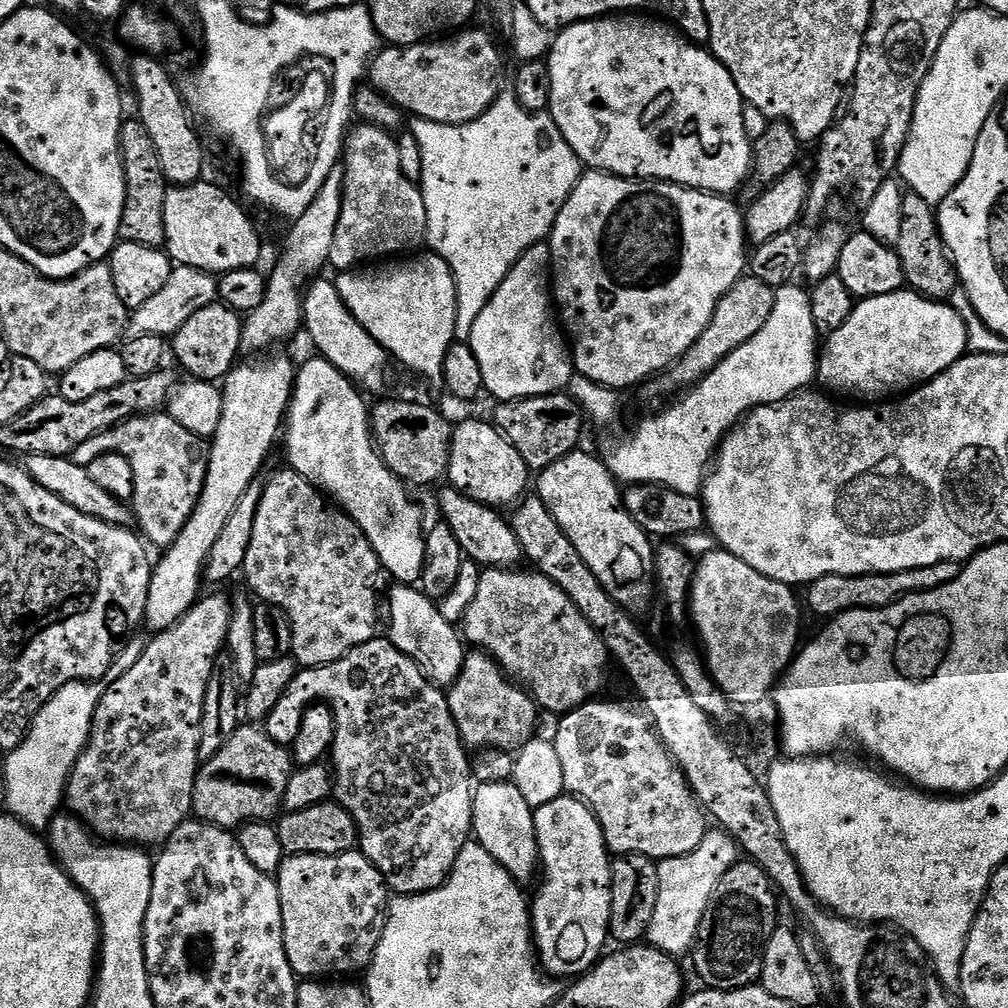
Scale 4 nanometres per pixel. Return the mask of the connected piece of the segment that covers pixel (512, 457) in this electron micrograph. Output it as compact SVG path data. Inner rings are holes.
M464 420L452 429L450 462L447 483L462 494L474 498L474 502L489 504L491 508L504 510L507 504L515 505L524 499L530 488L530 470L522 462L522 454L510 446L510 442L496 429L495 423L484 420Z

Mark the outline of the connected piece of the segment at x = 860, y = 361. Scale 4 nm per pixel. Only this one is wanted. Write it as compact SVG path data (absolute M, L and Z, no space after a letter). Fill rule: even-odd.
M901 290L872 296L859 301L853 307L850 318L846 318L842 330L827 337L828 344L818 356L818 380L829 393L849 392L860 402L880 402L892 398L895 392L907 393L921 384L927 384L935 376L941 376L954 362L958 362L969 351L966 322L950 303L931 300L919 292Z

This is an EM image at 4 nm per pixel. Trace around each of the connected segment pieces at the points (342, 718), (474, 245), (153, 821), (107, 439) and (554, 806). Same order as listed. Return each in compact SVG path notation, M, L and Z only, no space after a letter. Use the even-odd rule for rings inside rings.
M377 638L366 642L362 646L352 648L338 662L327 664L321 668L306 668L297 671L294 682L286 686L286 694L278 698L278 706L269 714L266 721L266 731L268 737L276 744L290 746L302 726L304 711L313 704L326 704L332 709L334 722L338 729L338 752L340 748L340 776L338 772L338 791L335 793L335 803L341 804L349 812L356 823L356 835L358 837L359 851L380 871L382 878L387 882L389 889L396 896L416 896L419 892L433 892L436 888L441 888L448 880L448 875L452 872L452 867L456 864L458 854L464 849L464 845L469 843L472 831L472 793L474 791L474 781L472 779L472 762L469 749L464 740L460 737L458 726L450 714L448 697L436 685L431 684L420 672L420 668L413 660L401 654L392 644L391 639ZM384 780L384 792L379 792L380 783Z
M510 90L501 91L500 97L495 100L491 108L487 108L474 122L435 124L429 120L416 120L413 125L413 128L410 128L410 134L422 150L422 178L418 183L420 193L423 194L426 202L426 222L428 223L426 244L427 247L432 247L429 249L435 255L441 256L448 263L454 274L454 282L456 283L456 340L468 342L472 338L474 322L478 322L478 314L482 314L482 310L486 310L486 302L490 302L490 298L496 293L498 286L502 286L506 274L510 274L510 270L518 262L518 258L522 258L522 254L526 254L526 250L530 250L530 246L547 241L551 237L552 227L566 202L566 198L580 181L582 165L572 147L566 142L566 138L562 138L562 130L558 130L551 115L527 112L517 102L516 96Z
M208 596L197 600L196 605L188 611L183 620L177 622L172 628L164 632L157 632L149 639L144 646L144 655L122 674L122 678L111 681L105 687L102 698L92 715L92 733L88 735L88 745L84 752L76 760L71 774L68 775L68 786L66 789L66 808L71 815L75 816L93 837L104 842L119 842L124 846L163 846L168 843L169 838L182 826L192 812L192 795L196 789L196 774L202 767L200 759L200 723L202 722L202 706L206 702L206 686L210 682L212 672L216 669L221 659L220 651L225 651L228 643L228 627L231 622L232 605L227 596Z
M161 410L147 416L135 416L125 424L94 434L94 438L86 438L82 446L72 451L70 458L78 466L88 468L90 462L102 454L122 454L122 458L134 466L134 520L137 525L140 523L139 535L153 549L168 549L178 534L182 534L204 489L209 445L201 437L190 434L186 426L178 426L167 411Z
M563 794L558 799L549 802L546 806L535 809L536 817L534 818L534 826L536 827L536 837L538 838L538 846L540 847L540 862L539 867L542 869L542 879L539 881L540 889L536 892L536 900L531 901L530 911L532 914L532 935L534 937L534 947L538 957L538 963L547 975L553 978L565 978L564 976L572 976L571 978L579 978L592 971L597 964L600 963L605 955L604 943L609 943L610 933L610 890L612 889L612 860L604 835L602 834L602 826L598 826L598 818L594 818L594 814L587 806L575 796Z

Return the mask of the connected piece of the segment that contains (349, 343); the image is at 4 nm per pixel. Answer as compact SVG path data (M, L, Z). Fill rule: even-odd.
M331 279L312 281L304 297L303 327L319 355L328 360L343 376L355 382L365 393L380 392L388 384L390 357L377 340L356 321L354 314L342 302ZM368 391L368 392L367 392Z

